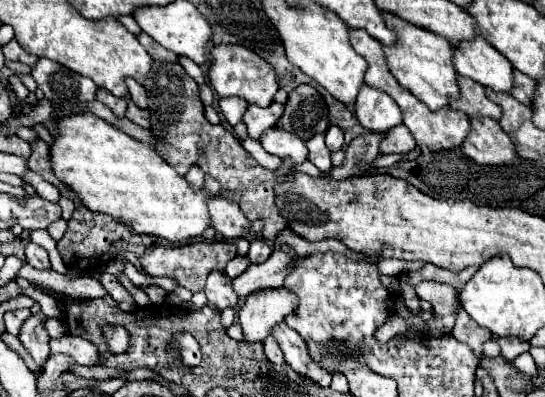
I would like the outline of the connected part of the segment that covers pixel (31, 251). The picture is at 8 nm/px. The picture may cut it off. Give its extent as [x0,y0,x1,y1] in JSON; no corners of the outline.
[26,243,50,269]

